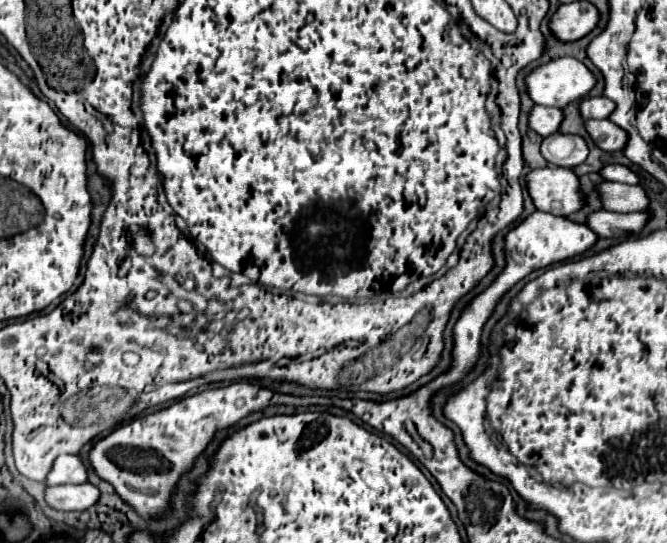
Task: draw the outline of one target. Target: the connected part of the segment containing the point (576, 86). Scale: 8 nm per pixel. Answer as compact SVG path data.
M559 57L559 59L553 59L549 63L535 67L525 77L525 85L527 85L527 95L531 97L531 101L535 105L547 105L547 107L563 109L567 103L583 99L593 89L595 77L581 61L577 61L573 57Z

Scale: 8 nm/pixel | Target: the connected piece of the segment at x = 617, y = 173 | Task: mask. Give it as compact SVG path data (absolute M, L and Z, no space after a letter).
M605 165L599 175L605 179L605 181L619 181L619 183L625 183L625 181L639 181L639 177L625 165Z

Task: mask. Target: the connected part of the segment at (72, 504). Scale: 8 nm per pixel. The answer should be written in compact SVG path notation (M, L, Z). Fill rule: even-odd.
M91 483L45 487L45 501L57 511L85 511L99 499L99 489Z

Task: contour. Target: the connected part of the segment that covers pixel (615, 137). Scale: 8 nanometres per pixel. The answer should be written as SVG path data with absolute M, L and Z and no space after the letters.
M587 119L585 129L587 129L589 137L593 139L593 143L601 151L615 153L615 151L621 151L625 147L625 141L627 141L625 131L621 127L617 127L615 123L611 123L609 119L603 119L603 121Z

